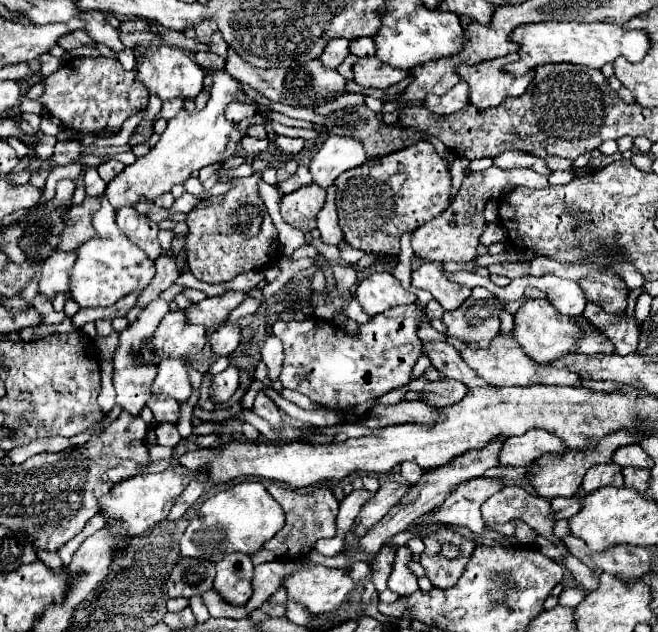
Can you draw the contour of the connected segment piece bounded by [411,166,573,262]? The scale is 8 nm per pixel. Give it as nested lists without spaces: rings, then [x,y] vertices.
[[[491,166],[485,172],[473,172],[473,174],[465,176],[451,206],[439,218],[431,220],[431,224],[425,224],[413,232],[413,236],[411,236],[413,250],[419,258],[425,258],[431,262],[449,262],[449,260],[469,262],[475,258],[479,236],[483,234],[483,230],[487,226],[483,210],[485,210],[485,204],[489,198],[501,198],[507,192],[511,192],[511,188],[515,188],[515,186],[547,188],[553,184],[567,184],[567,182],[571,182],[571,178],[573,178],[571,172],[553,172],[549,176],[543,176],[543,174],[537,174],[535,170],[529,170],[529,168],[501,170],[497,166]]]

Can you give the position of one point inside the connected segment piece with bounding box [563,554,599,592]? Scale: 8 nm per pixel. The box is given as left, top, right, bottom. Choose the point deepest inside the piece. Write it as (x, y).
(584, 575)

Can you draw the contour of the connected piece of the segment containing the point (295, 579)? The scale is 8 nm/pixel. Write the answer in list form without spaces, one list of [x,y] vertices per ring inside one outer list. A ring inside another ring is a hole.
[[[313,564],[301,568],[285,578],[287,596],[305,604],[315,614],[329,614],[343,606],[343,602],[357,590],[343,568],[327,568]]]

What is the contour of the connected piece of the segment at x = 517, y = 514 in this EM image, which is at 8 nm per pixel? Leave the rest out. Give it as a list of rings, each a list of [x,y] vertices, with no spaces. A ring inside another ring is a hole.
[[[507,486],[481,506],[483,522],[487,528],[501,526],[511,520],[523,520],[537,532],[537,536],[559,544],[561,540],[553,532],[555,520],[551,518],[551,512],[553,510],[547,498],[529,494],[521,486]]]

